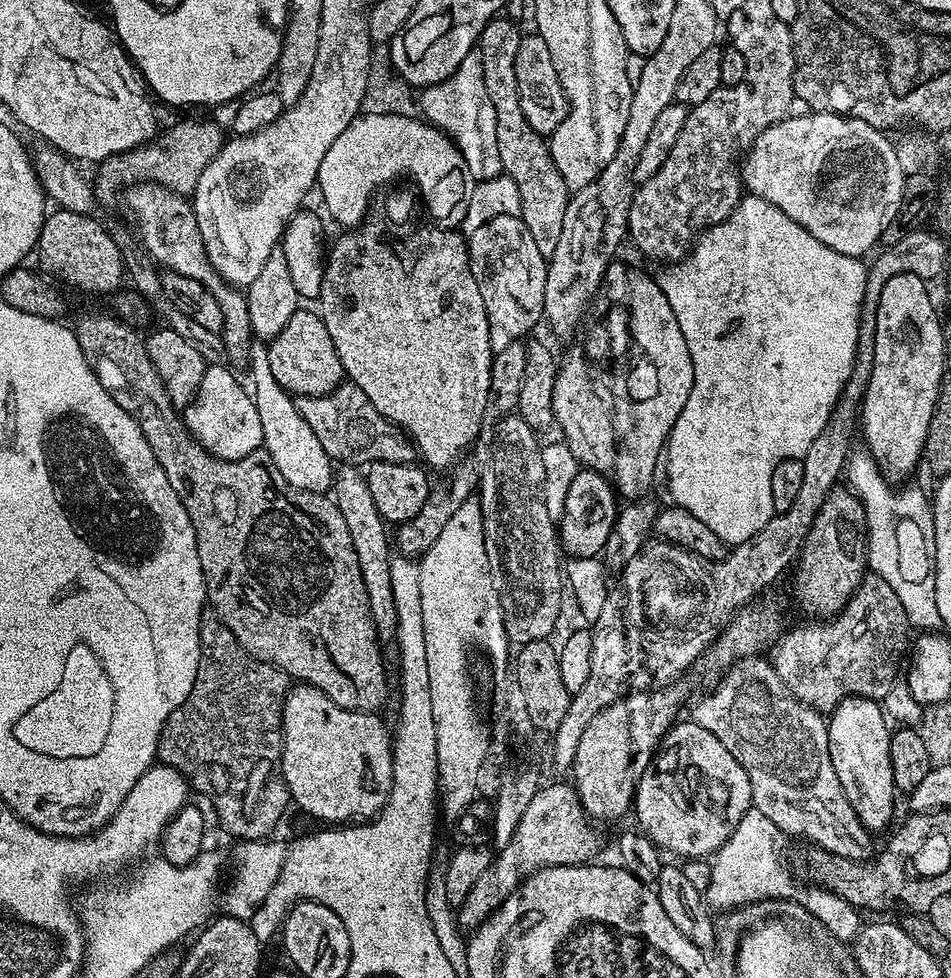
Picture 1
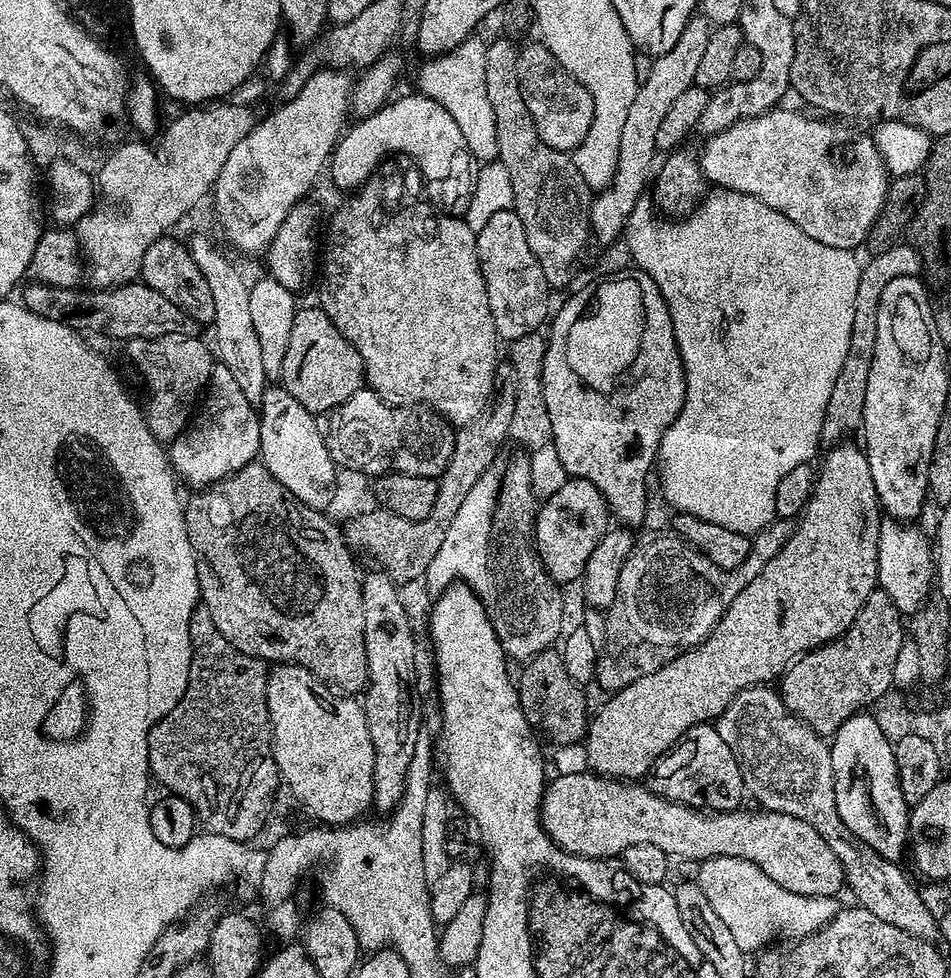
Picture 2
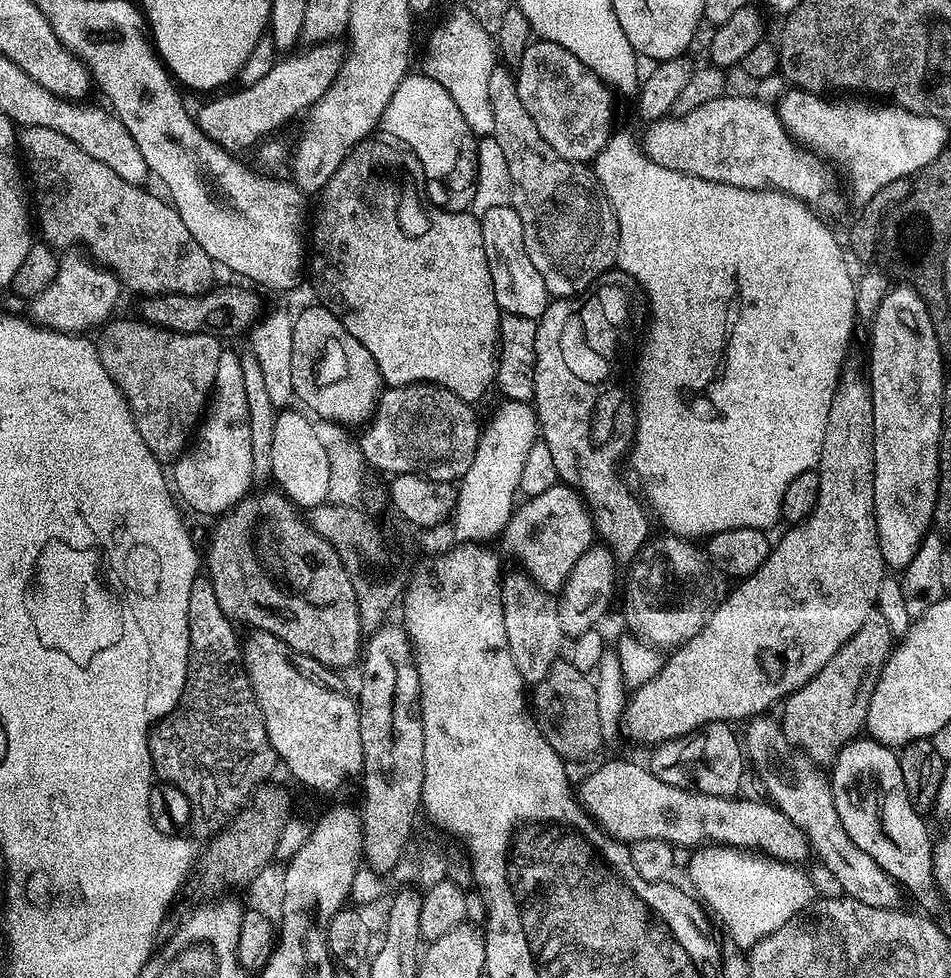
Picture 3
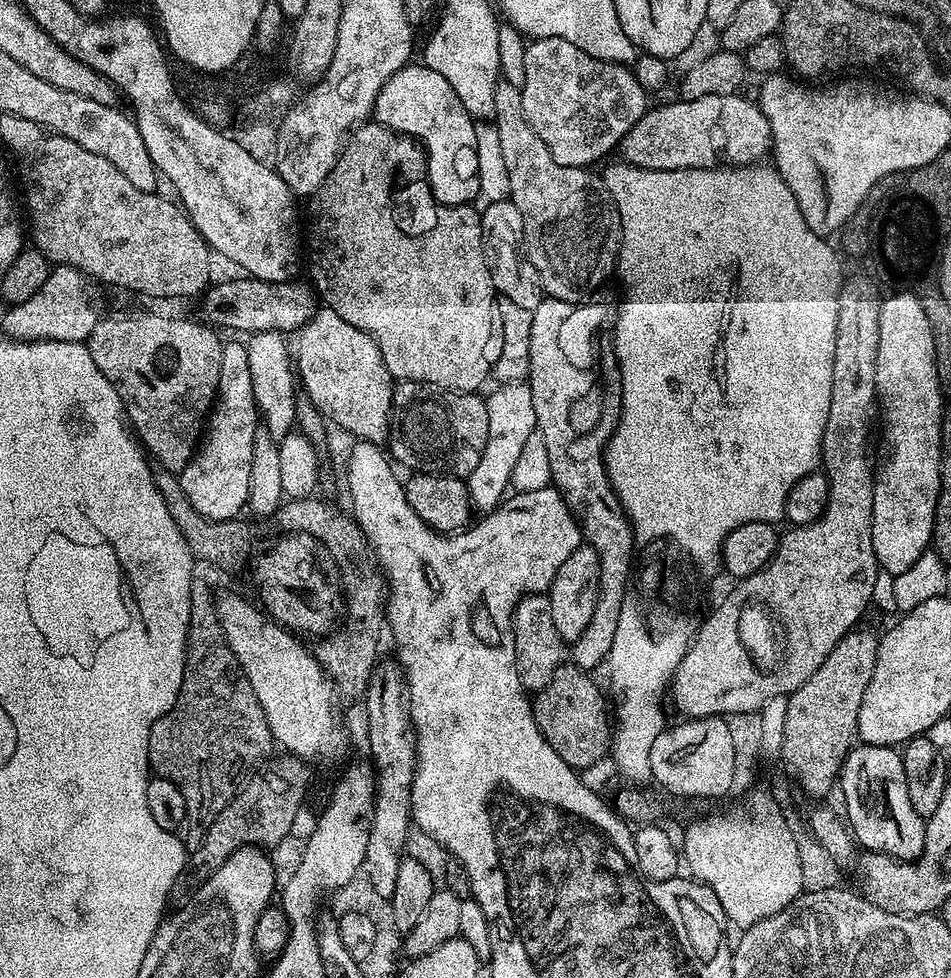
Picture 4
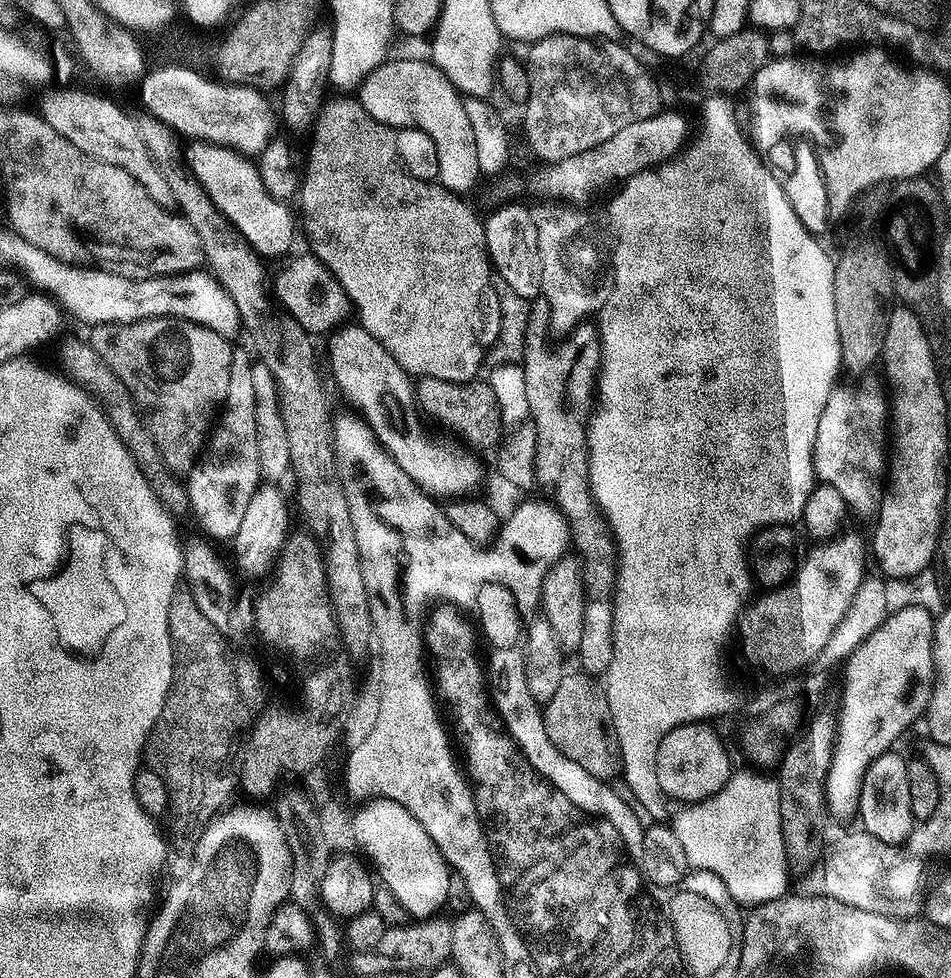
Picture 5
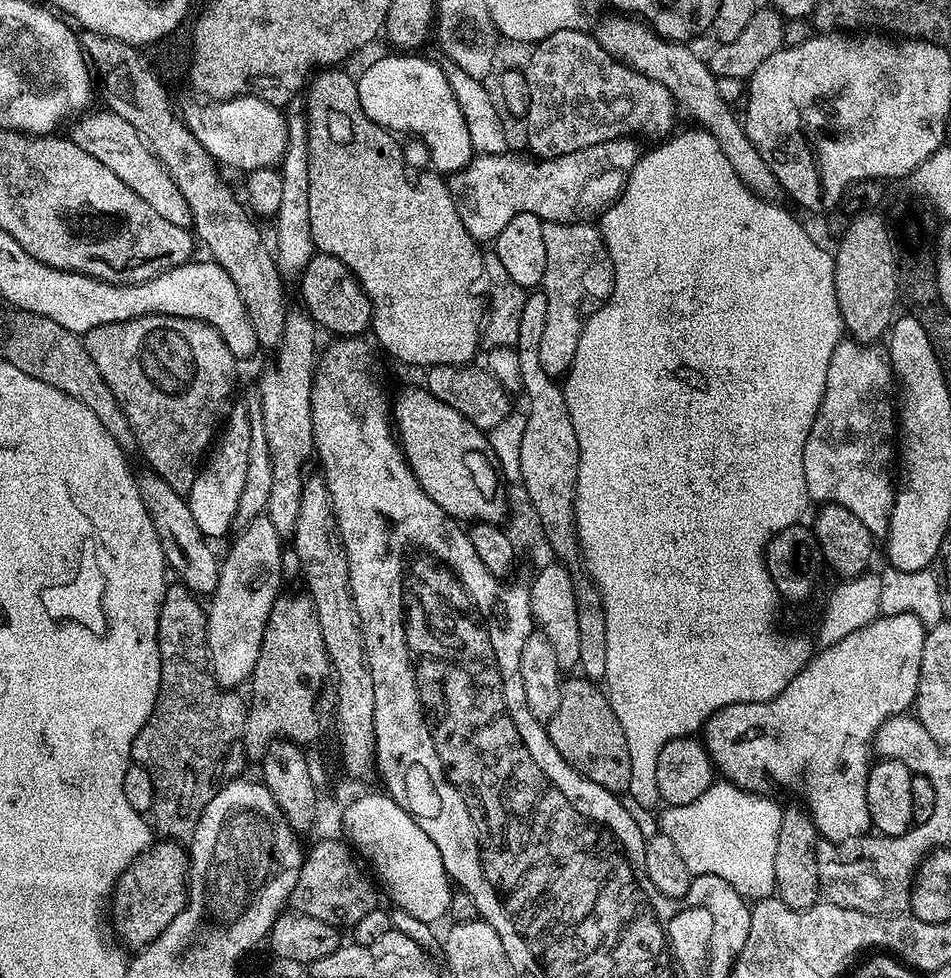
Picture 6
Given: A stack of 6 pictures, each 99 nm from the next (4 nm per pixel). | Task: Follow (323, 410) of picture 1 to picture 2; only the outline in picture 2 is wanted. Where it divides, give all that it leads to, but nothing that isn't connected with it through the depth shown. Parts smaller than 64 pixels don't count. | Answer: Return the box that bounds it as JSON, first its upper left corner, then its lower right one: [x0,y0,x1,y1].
[319,386,456,478]

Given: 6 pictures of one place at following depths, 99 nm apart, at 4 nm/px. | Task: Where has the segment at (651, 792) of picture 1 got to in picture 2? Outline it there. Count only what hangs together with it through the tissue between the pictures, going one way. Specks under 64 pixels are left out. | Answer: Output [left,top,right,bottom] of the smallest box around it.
[646,723,746,812]

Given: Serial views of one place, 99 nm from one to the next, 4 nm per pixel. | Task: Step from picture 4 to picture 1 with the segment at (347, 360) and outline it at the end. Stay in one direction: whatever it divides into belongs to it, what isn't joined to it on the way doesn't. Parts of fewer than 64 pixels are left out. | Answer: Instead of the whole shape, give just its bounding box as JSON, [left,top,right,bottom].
[267,306,345,397]

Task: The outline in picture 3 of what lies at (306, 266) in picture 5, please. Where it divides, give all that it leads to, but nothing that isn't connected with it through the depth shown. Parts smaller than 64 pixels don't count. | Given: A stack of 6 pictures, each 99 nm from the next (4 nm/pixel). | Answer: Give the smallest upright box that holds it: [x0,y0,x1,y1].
[139,288,261,334]

